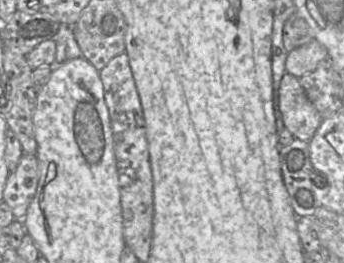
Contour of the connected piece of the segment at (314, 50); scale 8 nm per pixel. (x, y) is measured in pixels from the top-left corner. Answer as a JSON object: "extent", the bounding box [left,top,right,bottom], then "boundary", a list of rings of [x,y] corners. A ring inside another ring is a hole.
{"extent":[286,40,328,78],"boundary":[[[317,40],[304,44],[290,52],[286,59],[287,73],[297,78],[314,71],[323,61],[328,59],[326,48]]]}

